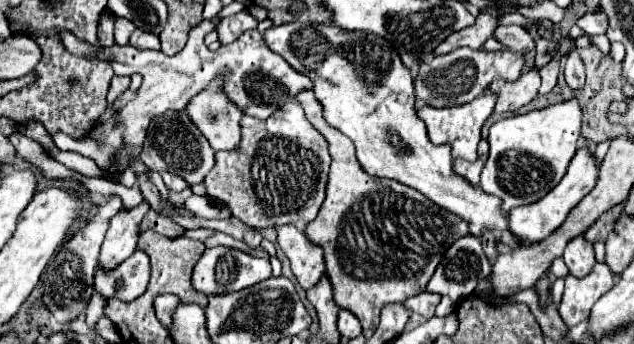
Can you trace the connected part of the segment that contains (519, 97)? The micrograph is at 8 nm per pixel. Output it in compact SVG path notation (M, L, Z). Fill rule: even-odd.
M532 69L532 71L524 73L514 83L492 81L492 85L488 89L498 97L498 101L494 105L494 111L496 113L506 113L506 111L516 111L516 109L528 105L538 95L538 87L540 87L538 69Z

